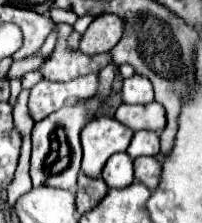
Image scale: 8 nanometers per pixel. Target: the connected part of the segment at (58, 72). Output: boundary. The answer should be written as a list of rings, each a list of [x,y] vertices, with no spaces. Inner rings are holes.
[[[60,24],[60,36],[54,54],[38,68],[44,80],[52,82],[64,82],[72,80],[74,76],[82,76],[86,72],[96,72],[102,70],[106,64],[112,62],[112,56],[106,54],[96,54],[96,56],[86,56],[80,50],[72,50],[68,46],[68,36],[72,28],[68,24]]]

